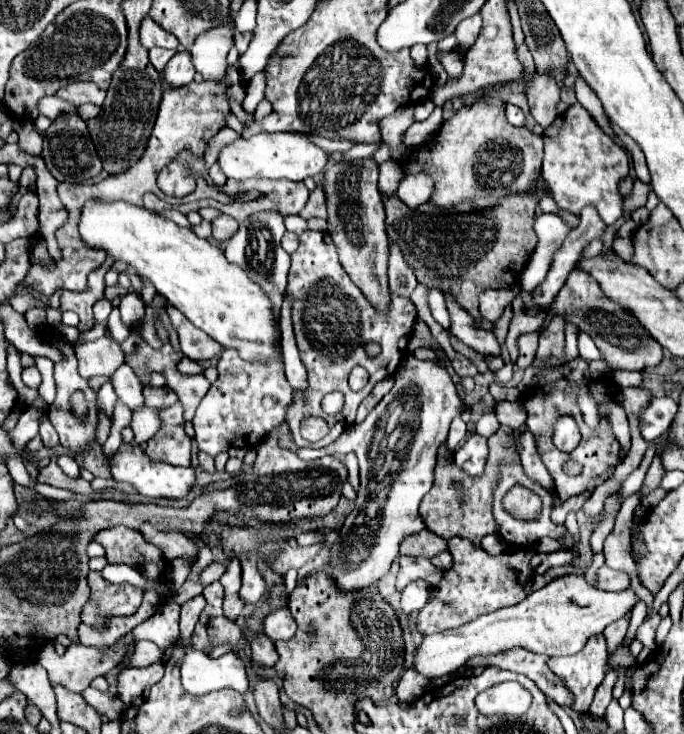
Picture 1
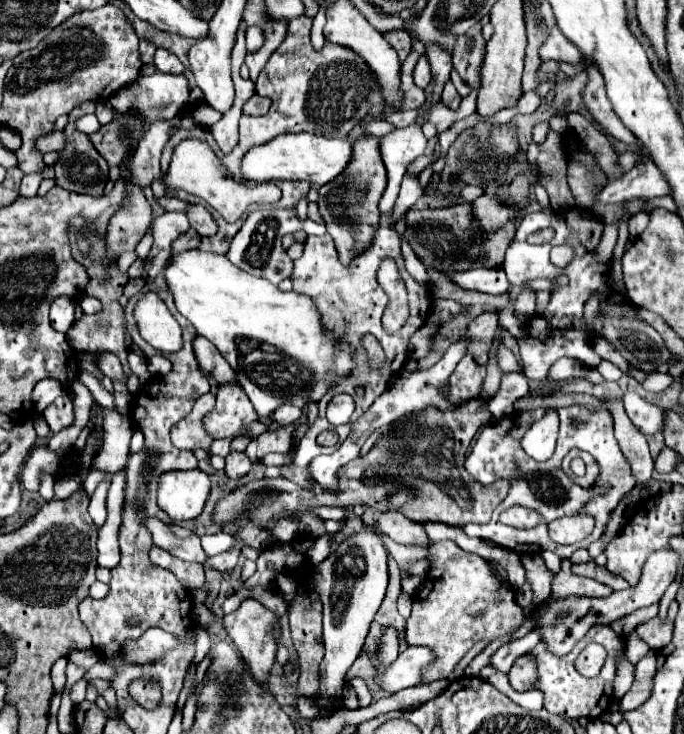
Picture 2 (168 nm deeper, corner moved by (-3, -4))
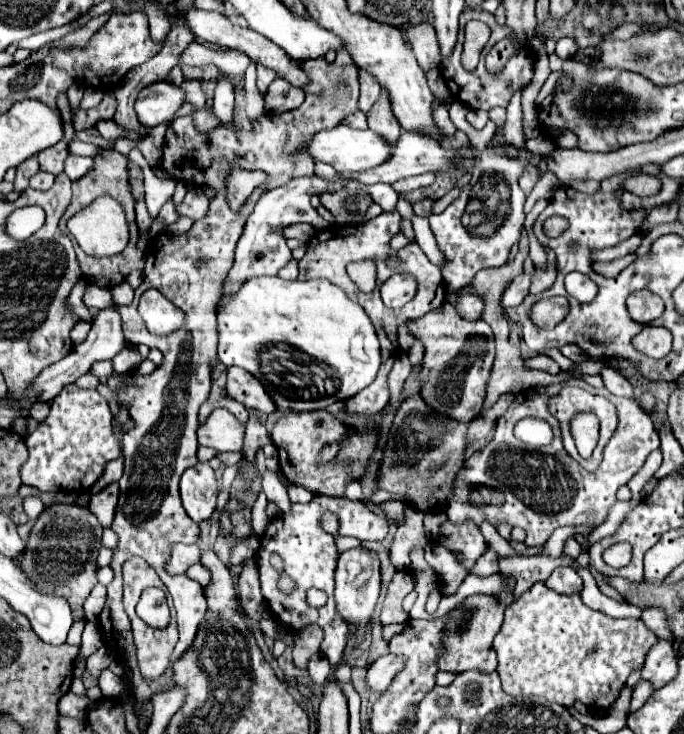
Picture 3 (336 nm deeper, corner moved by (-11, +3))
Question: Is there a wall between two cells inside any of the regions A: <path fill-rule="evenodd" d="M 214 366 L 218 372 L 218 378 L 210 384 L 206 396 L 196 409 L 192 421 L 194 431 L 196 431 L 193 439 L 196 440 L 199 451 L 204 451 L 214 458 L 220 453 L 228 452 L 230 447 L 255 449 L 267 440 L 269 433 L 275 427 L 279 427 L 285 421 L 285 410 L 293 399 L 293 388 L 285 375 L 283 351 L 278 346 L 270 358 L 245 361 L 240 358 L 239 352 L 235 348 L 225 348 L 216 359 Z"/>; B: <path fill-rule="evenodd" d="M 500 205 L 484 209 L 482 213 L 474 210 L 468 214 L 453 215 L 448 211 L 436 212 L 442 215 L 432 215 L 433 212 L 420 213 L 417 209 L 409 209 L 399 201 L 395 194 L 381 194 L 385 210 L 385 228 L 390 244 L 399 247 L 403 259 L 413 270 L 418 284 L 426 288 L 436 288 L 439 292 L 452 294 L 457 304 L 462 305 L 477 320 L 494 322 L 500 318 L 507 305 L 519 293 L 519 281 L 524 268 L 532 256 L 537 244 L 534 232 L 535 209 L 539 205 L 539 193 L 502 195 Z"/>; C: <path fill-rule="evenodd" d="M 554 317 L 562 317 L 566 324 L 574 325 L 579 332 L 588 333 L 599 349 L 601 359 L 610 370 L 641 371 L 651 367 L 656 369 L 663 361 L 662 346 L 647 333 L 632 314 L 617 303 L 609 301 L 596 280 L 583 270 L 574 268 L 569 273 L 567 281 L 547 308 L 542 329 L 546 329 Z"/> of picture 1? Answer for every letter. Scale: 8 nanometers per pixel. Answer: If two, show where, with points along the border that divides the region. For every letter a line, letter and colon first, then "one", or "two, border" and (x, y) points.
A: one
B: two, border (517, 285), (508, 288), (487, 288), (478, 297), (479, 313), (483, 318)
C: one

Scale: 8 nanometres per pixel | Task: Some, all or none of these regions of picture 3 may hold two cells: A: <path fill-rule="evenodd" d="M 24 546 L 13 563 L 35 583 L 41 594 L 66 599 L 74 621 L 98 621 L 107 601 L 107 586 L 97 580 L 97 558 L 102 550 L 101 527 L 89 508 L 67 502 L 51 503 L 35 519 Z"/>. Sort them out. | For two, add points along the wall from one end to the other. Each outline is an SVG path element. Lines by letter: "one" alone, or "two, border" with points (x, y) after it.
A: two, border (97, 581), (82, 603), (85, 619)

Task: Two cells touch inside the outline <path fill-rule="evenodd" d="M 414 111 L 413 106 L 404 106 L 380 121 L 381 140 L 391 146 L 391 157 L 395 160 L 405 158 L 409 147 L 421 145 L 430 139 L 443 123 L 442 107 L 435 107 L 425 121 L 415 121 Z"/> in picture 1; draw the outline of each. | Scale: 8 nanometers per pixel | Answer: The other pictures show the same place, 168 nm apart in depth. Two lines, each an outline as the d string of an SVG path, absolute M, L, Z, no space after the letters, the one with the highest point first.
M404 106L380 121L381 140L391 146L391 157L395 160L405 158L405 154L409 152L409 147L404 147L402 143L402 137L408 127L415 123L414 111L413 106Z
M435 107L425 121L415 121L415 123L412 123L402 137L404 147L418 146L430 139L437 129L440 128L440 124L443 123L442 111L442 107Z

